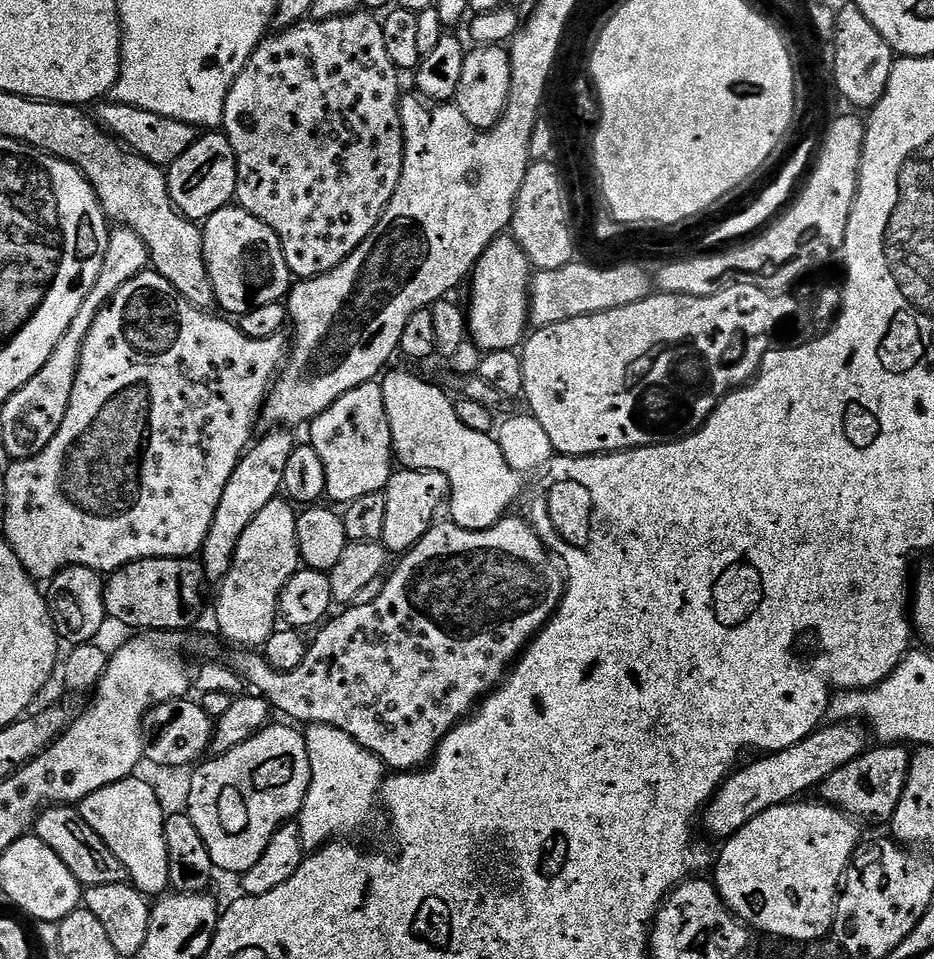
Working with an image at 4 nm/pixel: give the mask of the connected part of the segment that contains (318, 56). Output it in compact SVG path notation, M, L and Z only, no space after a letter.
M357 10L349 12L347 16L335 16L329 20L306 19L300 21L293 28L277 31L277 36L269 35L260 41L260 44L252 56L246 62L242 74L234 82L230 94L226 98L224 107L223 135L227 136L230 146L234 146L236 155L236 179L235 203L244 208L254 218L266 222L274 234L278 234L278 242L284 251L286 266L291 270L293 277L300 280L309 280L315 276L326 274L334 270L362 242L366 242L368 235L378 226L382 214L388 209L390 198L394 198L394 190L398 190L398 182L402 178L402 166L404 165L404 131L402 130L402 118L400 117L400 92L401 73L390 62L390 53L386 50L386 42L382 38L382 23L376 20L371 11Z

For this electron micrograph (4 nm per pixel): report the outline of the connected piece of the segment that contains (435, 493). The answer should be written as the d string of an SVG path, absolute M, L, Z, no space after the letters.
M400 468L393 471L388 485L383 490L386 498L386 523L382 530L382 543L389 553L409 552L437 523L440 507L445 507L450 496L446 474L434 470Z

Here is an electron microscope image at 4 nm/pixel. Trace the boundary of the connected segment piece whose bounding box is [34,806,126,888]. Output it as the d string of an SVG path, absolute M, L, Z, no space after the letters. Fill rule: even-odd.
M49 806L45 808L36 818L34 834L39 840L46 842L46 846L50 846L50 850L54 850L54 854L58 854L62 862L66 862L70 874L74 874L74 878L82 886L89 888L110 886L119 884L125 879L126 873L122 862L118 862L118 858L110 854L110 846L106 846L106 842L102 842L102 838L98 838L94 830L90 830L86 818L82 818L79 807Z

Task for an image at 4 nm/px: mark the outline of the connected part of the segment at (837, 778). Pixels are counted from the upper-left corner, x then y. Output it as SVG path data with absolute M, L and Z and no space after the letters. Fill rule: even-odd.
M898 744L869 747L868 751L863 752L858 758L854 758L854 762L846 762L846 766L842 766L842 770L834 770L834 774L830 774L830 778L826 778L820 783L819 799L861 821L891 821L894 810L898 810L898 802L902 798L902 790L906 786L909 759L909 749Z

